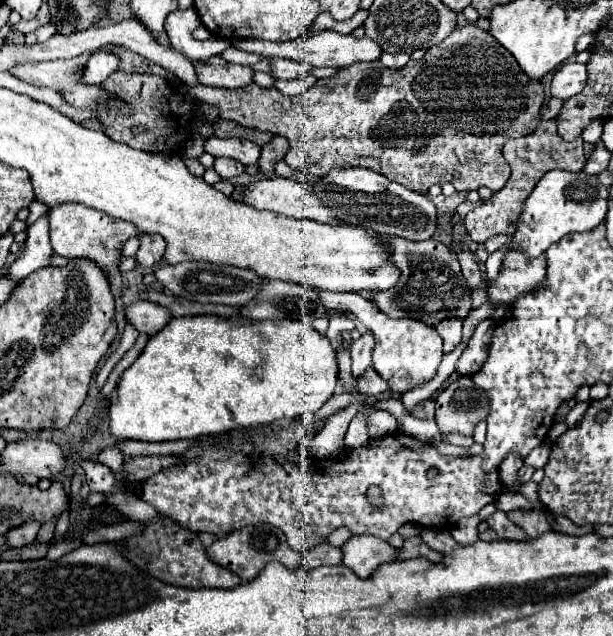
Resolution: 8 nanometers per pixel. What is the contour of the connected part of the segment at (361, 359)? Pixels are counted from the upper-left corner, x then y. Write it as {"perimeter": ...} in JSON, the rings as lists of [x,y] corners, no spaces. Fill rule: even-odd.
{"perimeter":[[[365,332],[351,344],[351,358],[353,358],[353,376],[361,374],[371,364],[371,350],[375,346],[373,334]]]}

